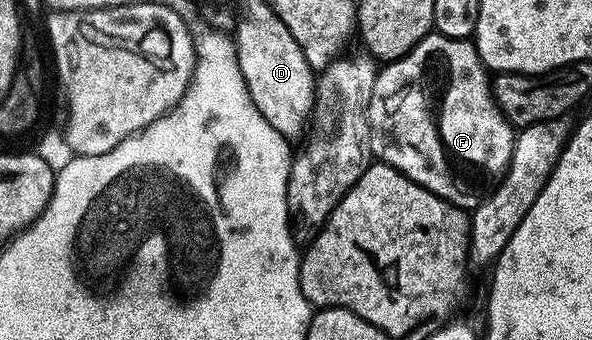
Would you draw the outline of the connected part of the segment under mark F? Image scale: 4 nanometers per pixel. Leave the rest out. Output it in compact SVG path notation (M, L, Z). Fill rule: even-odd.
M430 32L411 52L407 52L399 60L386 62L378 69L375 80L375 92L371 92L371 104L369 105L369 135L371 136L371 152L374 159L386 162L391 168L398 170L400 174L407 175L415 184L427 188L435 196L447 200L452 206L460 206L466 212L472 212L489 197L491 191L505 179L505 173L509 170L509 161L513 155L514 127L502 116L501 109L493 99L493 87L491 85L490 71L481 62L481 57L476 45L468 38L448 38L436 32Z

